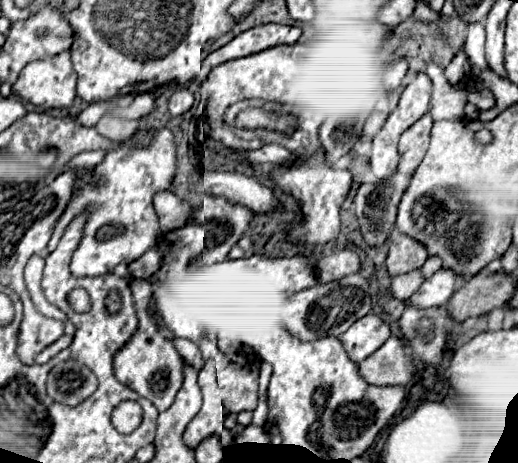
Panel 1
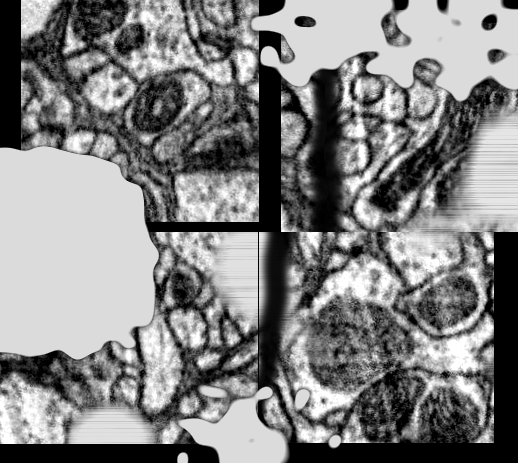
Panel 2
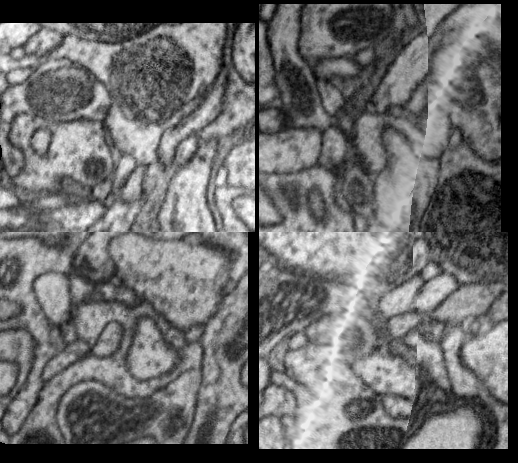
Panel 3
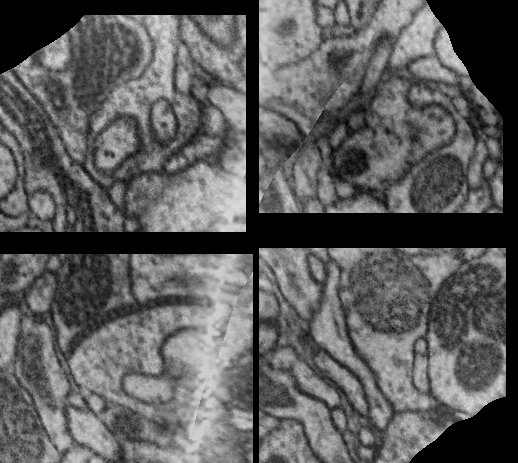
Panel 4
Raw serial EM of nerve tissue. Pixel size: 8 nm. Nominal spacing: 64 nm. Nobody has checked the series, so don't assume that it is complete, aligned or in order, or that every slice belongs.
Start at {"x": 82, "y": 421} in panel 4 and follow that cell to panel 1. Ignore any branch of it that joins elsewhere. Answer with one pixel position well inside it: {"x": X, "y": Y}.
{"x": 393, "y": 75}

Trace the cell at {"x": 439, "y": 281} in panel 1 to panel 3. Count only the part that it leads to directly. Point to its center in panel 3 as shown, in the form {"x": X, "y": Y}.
{"x": 433, "y": 291}

